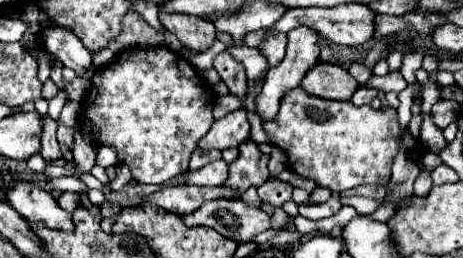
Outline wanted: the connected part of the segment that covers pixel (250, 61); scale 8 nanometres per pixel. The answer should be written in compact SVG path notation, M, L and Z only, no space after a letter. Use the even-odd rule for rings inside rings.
M228 47L228 51L232 53L232 57L236 61L240 61L248 73L248 91L252 91L252 85L256 85L256 79L268 69L268 59L260 53L260 49L256 47Z

